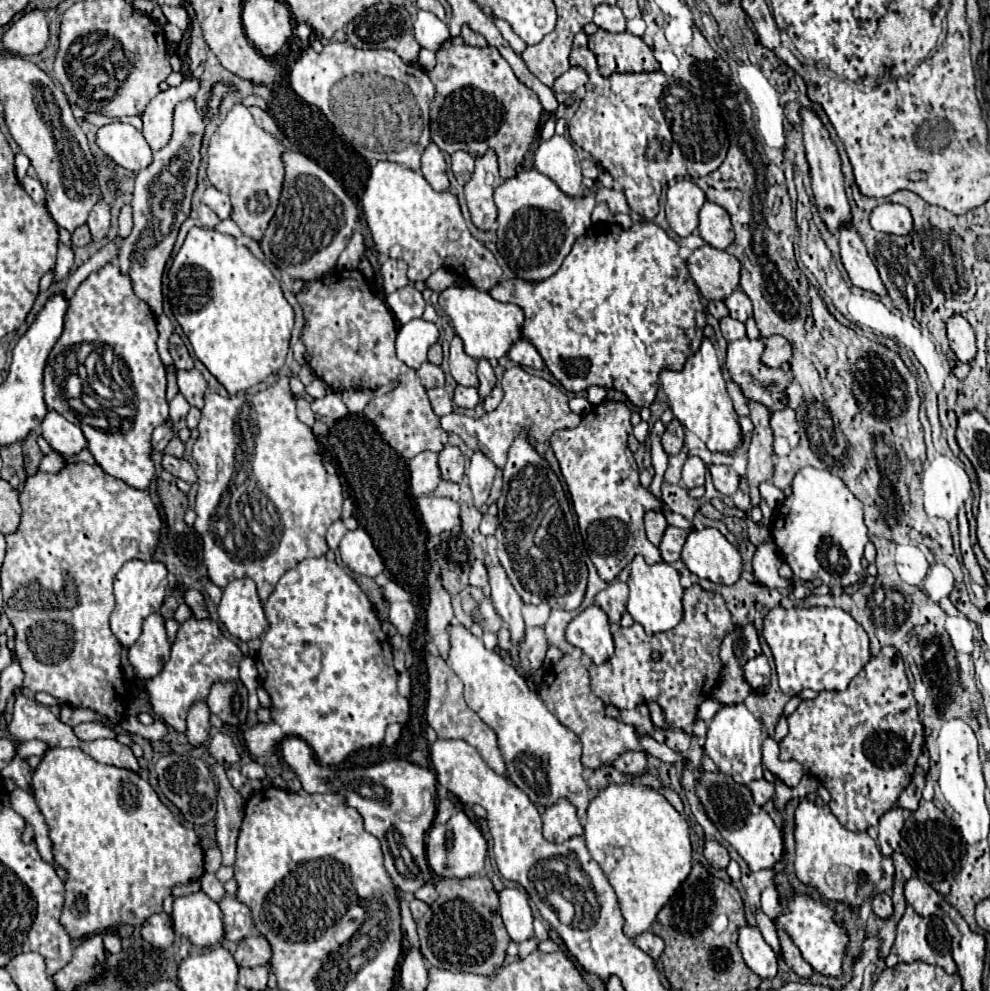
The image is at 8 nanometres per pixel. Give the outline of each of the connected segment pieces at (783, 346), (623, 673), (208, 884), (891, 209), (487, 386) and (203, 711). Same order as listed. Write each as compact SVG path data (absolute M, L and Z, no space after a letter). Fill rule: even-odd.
M772 335L766 339L766 349L762 353L762 363L766 367L782 367L784 363L790 361L790 357L792 357L792 349L784 337Z
M692 585L684 591L682 603L684 603L684 617L682 617L680 625L676 625L674 629L670 629L666 633L658 633L652 637L648 637L644 633L640 623L634 623L628 629L620 627L614 633L614 645L616 645L614 655L608 661L604 661L602 665L592 663L588 667L588 677L590 677L592 689L606 705L614 703L618 709L634 709L640 703L656 701L662 707L666 725L670 729L686 729L694 723L700 703L712 695L716 681L720 681L720 675L724 669L722 659L720 659L720 645L722 645L724 637L734 631L734 625L732 625L732 617L730 617L730 611L726 607L726 601L720 593L704 591L700 585ZM654 649L660 651L660 655L662 655L660 661L654 661L650 657L650 653Z
M204 873L202 879L200 879L200 885L202 885L202 891L204 891L210 899L214 899L214 901L220 901L220 899L226 895L224 885L216 879L214 873Z
M880 205L872 211L870 223L876 231L880 233L890 233L890 235L912 235L914 233L914 221L910 211L904 205Z
M486 359L478 361L478 379L480 379L480 387L478 387L478 393L480 393L480 405L484 403L484 399L490 395L492 387L496 385L496 377L494 377L494 371L490 367L490 363Z
M196 701L188 711L186 739L192 745L202 745L208 741L208 735L210 735L210 709L206 701Z

